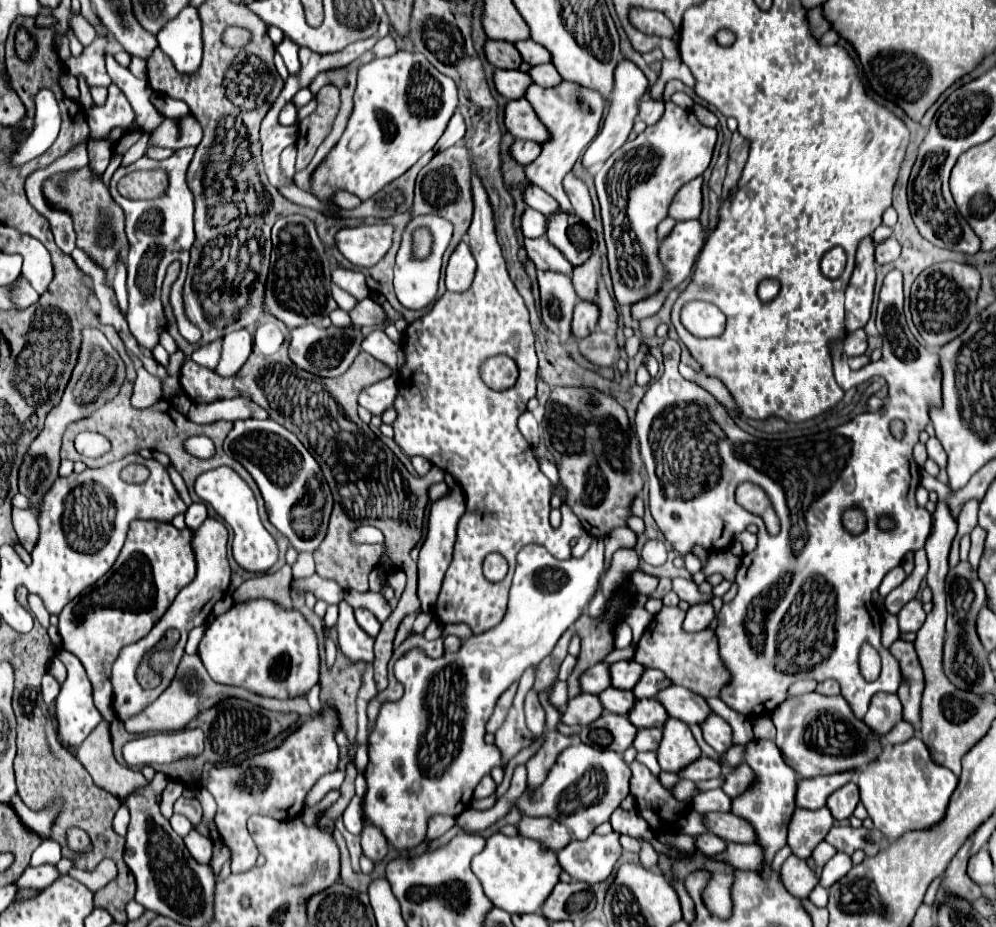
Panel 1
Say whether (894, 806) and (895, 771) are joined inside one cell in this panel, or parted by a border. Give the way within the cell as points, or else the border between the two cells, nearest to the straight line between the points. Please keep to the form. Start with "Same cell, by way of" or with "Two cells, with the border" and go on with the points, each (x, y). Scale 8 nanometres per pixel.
Same cell, by way of (899, 789)

